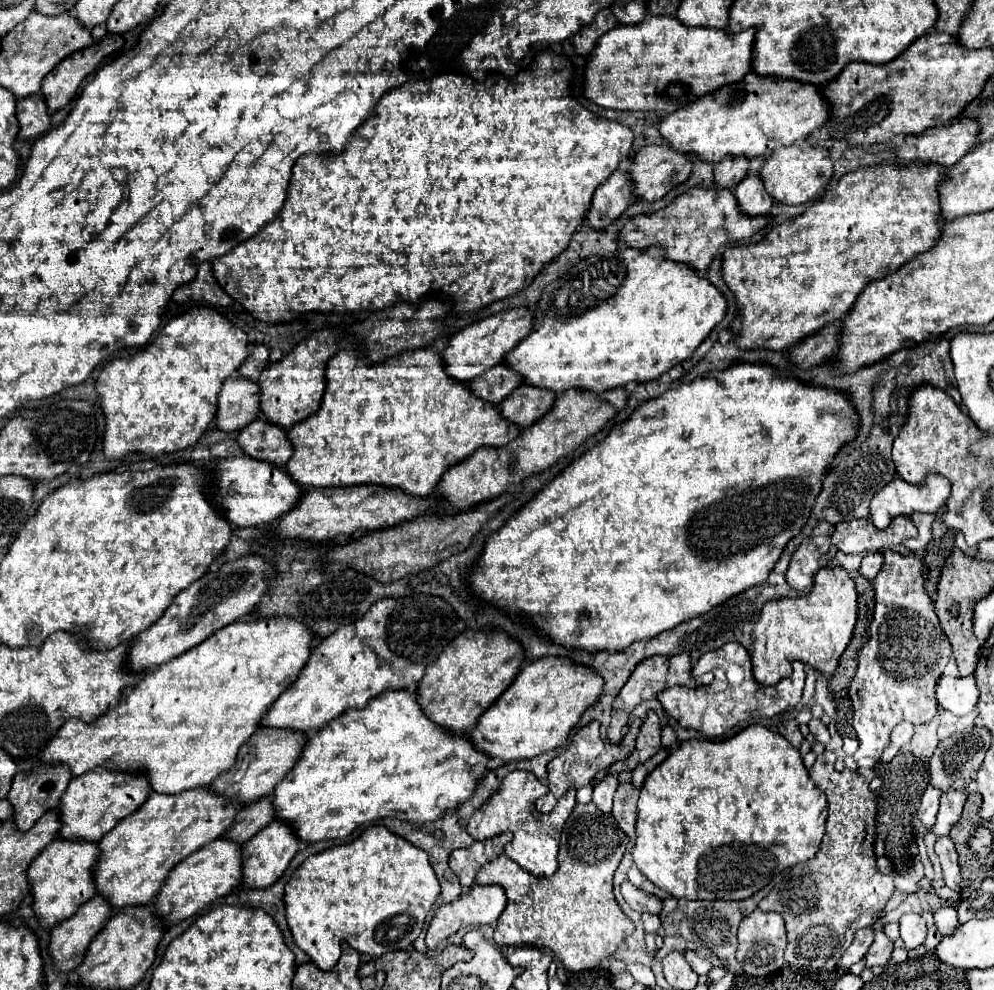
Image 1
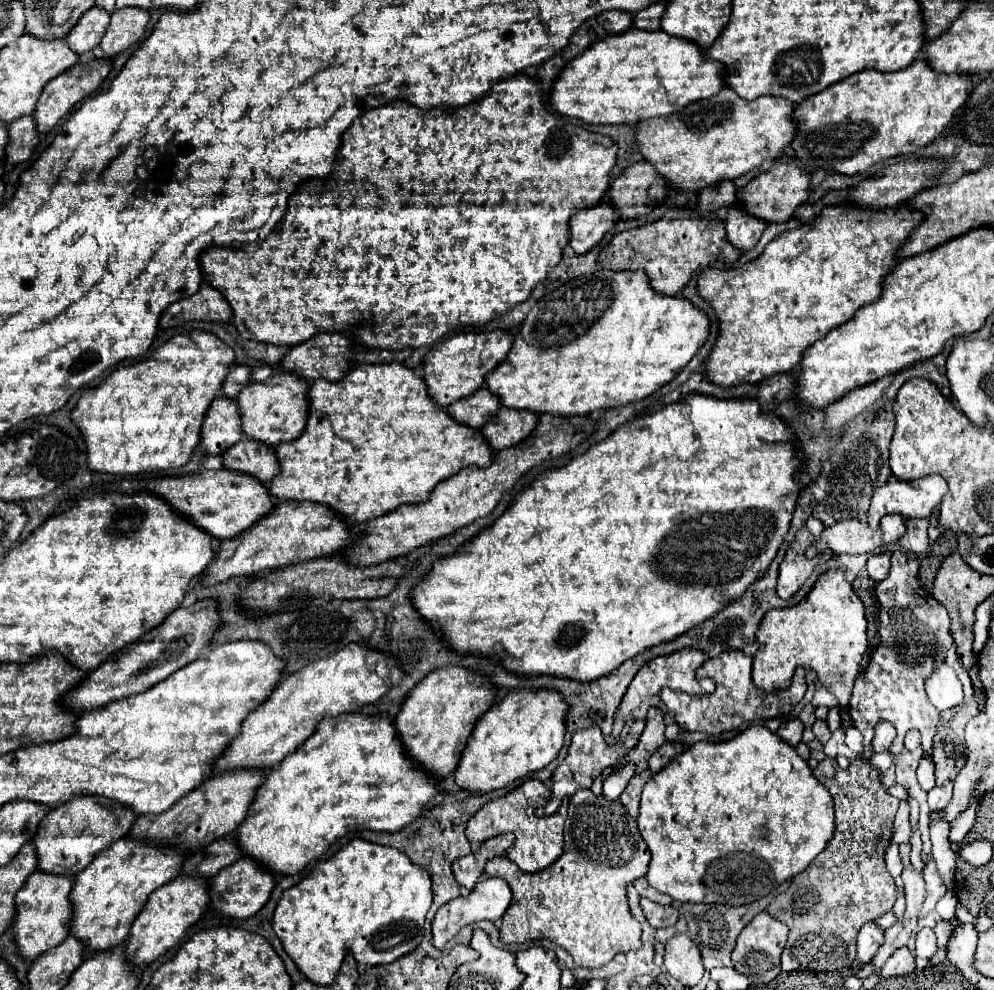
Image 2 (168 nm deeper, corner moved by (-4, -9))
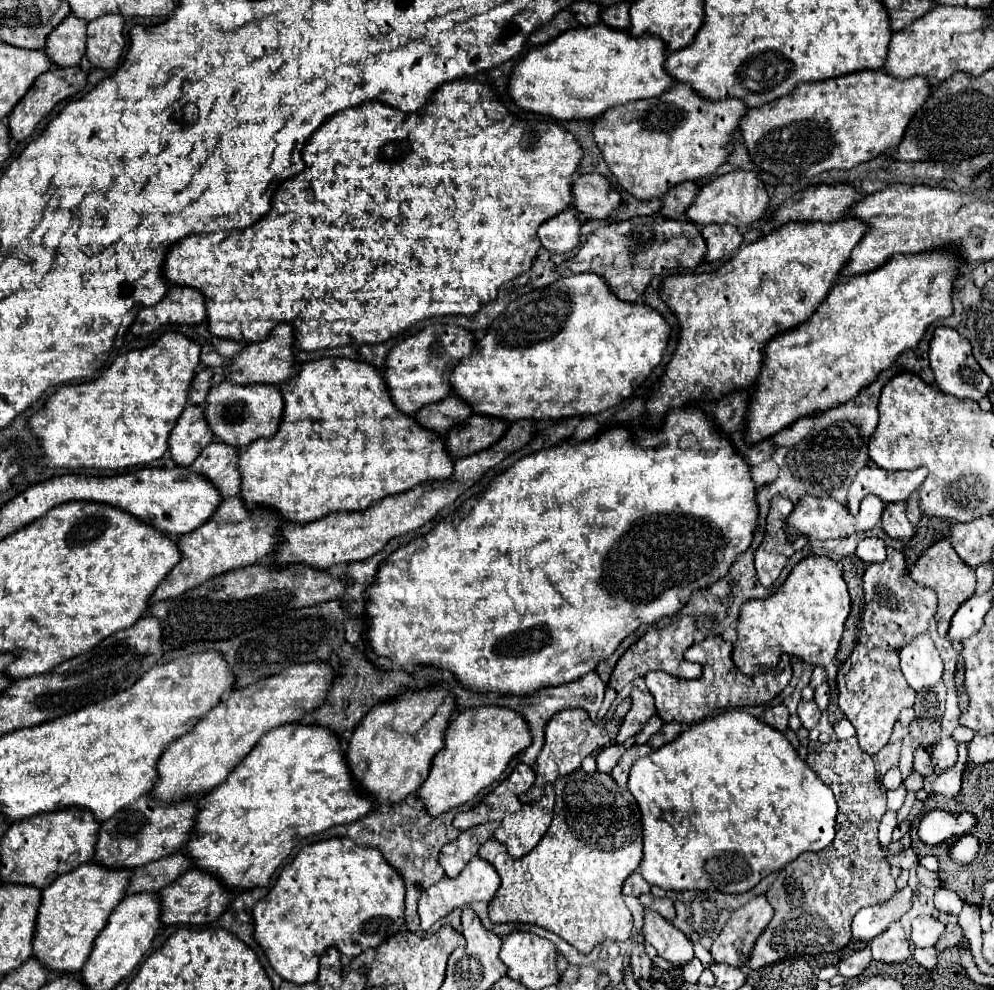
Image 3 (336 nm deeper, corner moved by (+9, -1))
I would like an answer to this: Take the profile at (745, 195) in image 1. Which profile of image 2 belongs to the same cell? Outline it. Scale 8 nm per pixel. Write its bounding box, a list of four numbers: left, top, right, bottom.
[726,206,766,252]

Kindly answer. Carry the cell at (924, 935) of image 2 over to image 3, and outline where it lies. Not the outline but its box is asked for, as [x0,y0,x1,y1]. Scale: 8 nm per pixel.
[911,916,945,948]

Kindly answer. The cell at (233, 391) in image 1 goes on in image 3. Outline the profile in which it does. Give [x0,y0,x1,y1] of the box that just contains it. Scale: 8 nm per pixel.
[169,404,213,466]

